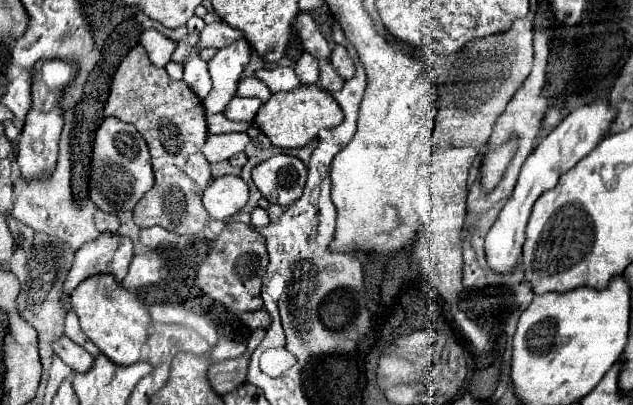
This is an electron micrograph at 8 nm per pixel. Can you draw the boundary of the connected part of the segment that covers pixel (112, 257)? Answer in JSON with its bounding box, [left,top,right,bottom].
[63,234,133,312]

